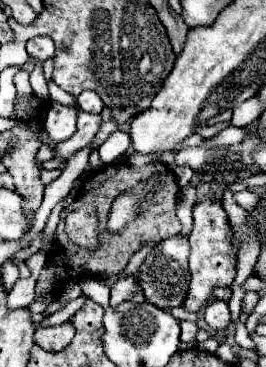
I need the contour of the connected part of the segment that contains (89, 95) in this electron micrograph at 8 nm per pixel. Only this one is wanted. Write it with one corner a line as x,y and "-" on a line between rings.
83,91
77,97
77,101
79,101
81,109
85,109
87,113
95,113
95,115
99,115
103,111
103,107
105,107
103,101
101,101
101,97
95,91

